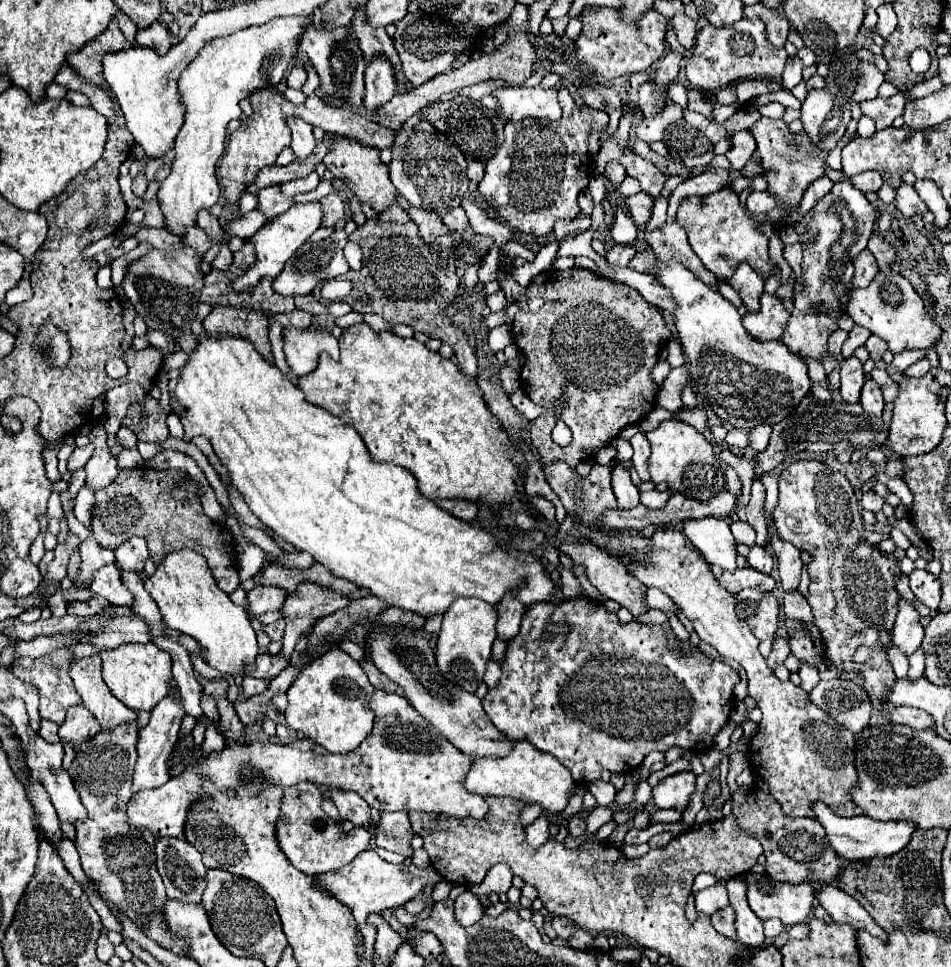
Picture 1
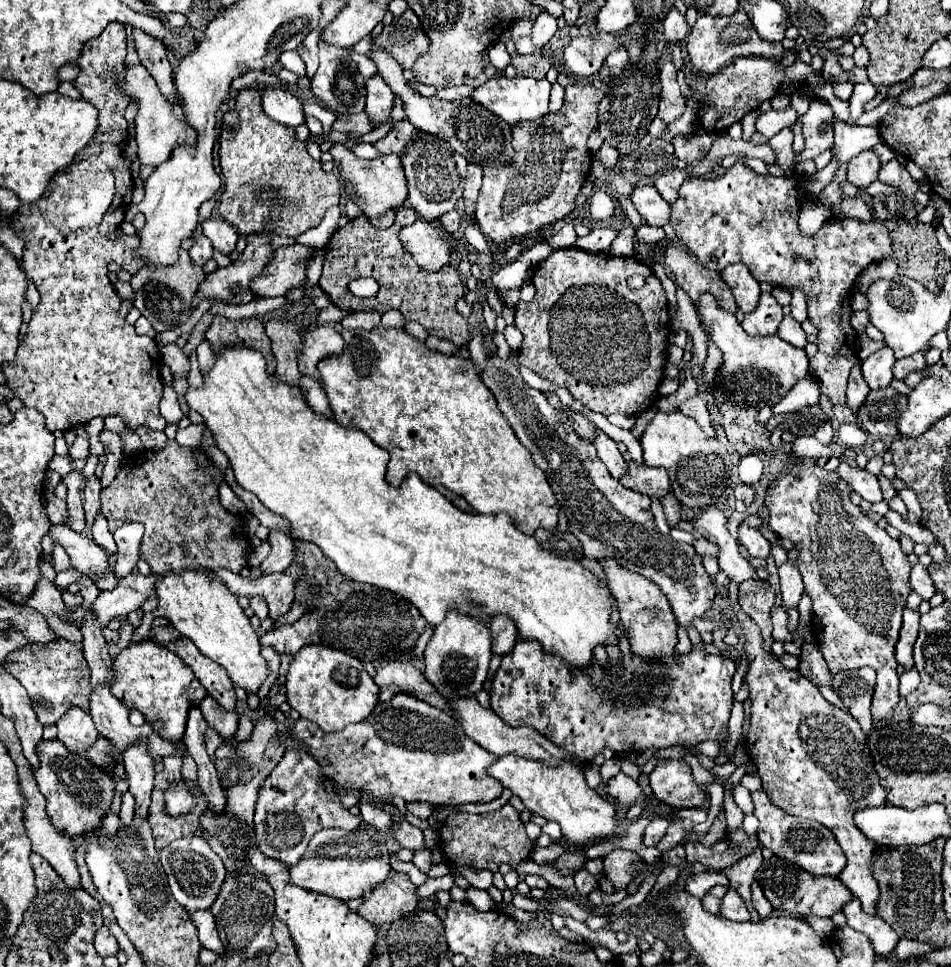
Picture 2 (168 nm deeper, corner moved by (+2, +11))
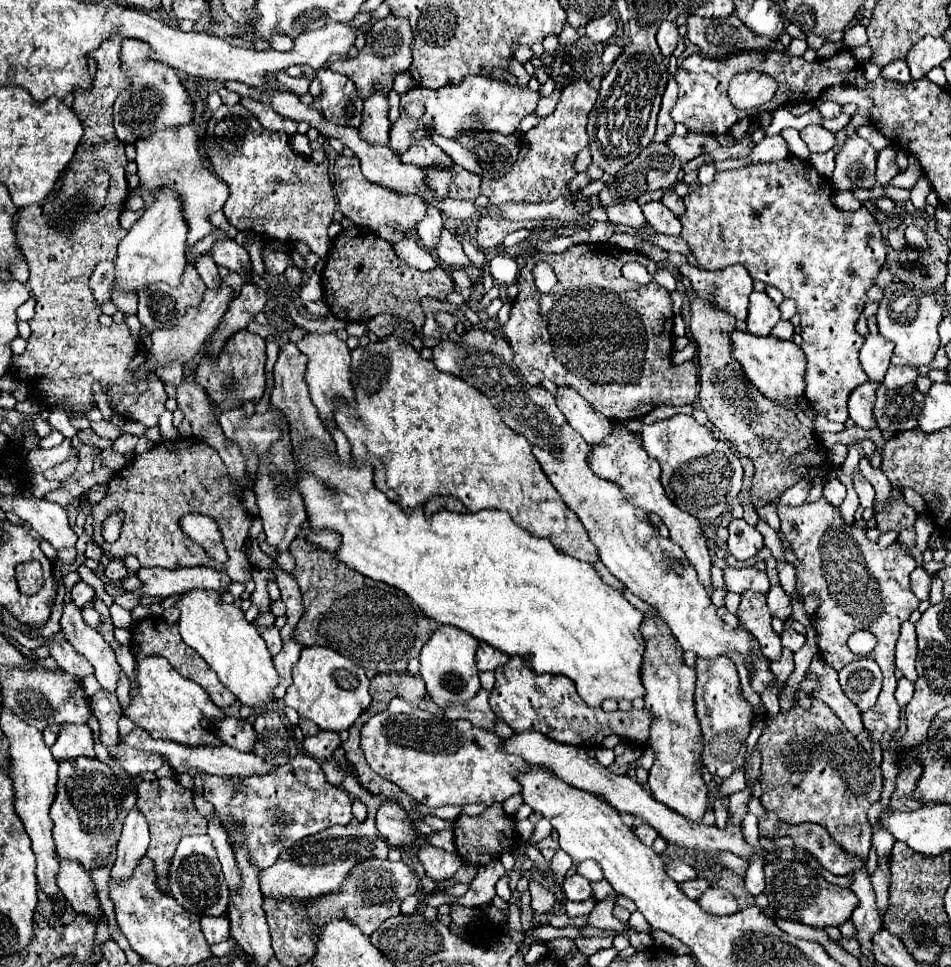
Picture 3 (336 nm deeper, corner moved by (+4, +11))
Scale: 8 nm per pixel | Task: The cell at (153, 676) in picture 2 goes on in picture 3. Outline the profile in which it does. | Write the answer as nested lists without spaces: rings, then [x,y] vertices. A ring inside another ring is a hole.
[[[147,656],[135,662],[135,680],[137,680],[137,694],[131,696],[131,704],[123,708],[123,714],[135,722],[135,726],[145,728],[153,738],[161,740],[173,740],[187,746],[199,746],[199,744],[221,744],[215,736],[209,736],[209,732],[201,726],[201,718],[217,720],[223,718],[223,710],[217,708],[207,692],[179,676],[171,664],[167,664],[161,656]]]

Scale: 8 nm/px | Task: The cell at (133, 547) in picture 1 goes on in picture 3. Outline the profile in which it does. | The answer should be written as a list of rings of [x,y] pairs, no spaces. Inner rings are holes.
[[[111,560],[105,568],[105,576],[109,582],[117,582],[117,580],[123,580],[127,578],[127,568],[125,568],[125,562],[123,560]]]

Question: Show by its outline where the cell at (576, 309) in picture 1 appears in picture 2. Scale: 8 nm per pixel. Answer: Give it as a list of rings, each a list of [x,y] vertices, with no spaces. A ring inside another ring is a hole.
[[[563,248],[551,252],[533,273],[537,294],[531,302],[517,302],[513,326],[523,334],[519,362],[541,378],[567,388],[589,410],[637,418],[659,400],[659,384],[667,364],[667,340],[671,318],[665,290],[653,270],[635,258],[619,258],[609,252],[585,252]]]

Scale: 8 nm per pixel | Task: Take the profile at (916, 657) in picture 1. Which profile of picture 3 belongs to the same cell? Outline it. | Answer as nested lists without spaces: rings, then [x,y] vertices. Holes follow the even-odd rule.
[[[901,678],[895,696],[897,696],[897,702],[899,702],[901,706],[907,706],[909,700],[913,698],[913,682],[909,682],[907,678]]]

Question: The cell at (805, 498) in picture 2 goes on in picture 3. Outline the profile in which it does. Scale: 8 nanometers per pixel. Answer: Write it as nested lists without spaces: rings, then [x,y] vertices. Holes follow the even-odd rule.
[[[823,496],[817,502],[805,502],[801,506],[777,504],[777,514],[781,518],[781,532],[785,534],[793,554],[797,556],[797,594],[801,598],[815,594],[819,598],[819,608],[813,614],[813,626],[819,636],[819,652],[823,660],[833,668],[841,670],[857,658],[847,646],[847,638],[857,630],[871,630],[877,634],[877,648],[869,652],[881,672],[883,672],[883,692],[875,706],[863,712],[863,724],[871,738],[887,746],[899,728],[899,704],[895,700],[895,642],[899,636],[899,626],[909,620],[911,612],[917,610],[919,600],[909,588],[909,574],[915,570],[915,560],[903,550],[899,542],[887,548],[879,548],[877,542],[867,538],[865,528],[847,526],[841,518],[837,506],[829,504]]]

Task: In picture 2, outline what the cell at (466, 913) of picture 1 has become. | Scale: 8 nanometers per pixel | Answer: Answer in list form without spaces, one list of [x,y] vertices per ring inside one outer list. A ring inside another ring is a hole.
[[[471,888],[467,890],[467,902],[473,904],[477,910],[493,910],[493,898],[487,894],[487,890]]]

